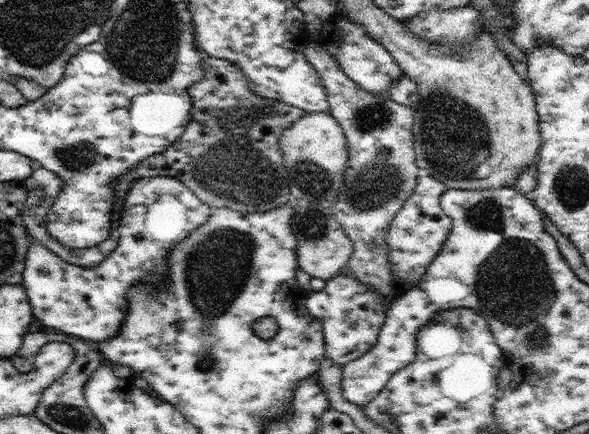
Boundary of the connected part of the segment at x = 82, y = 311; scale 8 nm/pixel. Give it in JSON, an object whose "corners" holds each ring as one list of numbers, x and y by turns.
{"corners":[[157,176,138,178,127,190,125,201,117,227,120,237,116,249,94,267,83,267,67,263,65,259,39,244,35,238,29,245,25,268,22,274,22,285,27,293,33,317,45,327,60,329,63,333,93,342,112,339,119,333,119,326,127,314,127,290,133,284,157,284,157,288,169,284,164,277,166,273,167,252,185,240,195,229,209,220,212,208,201,200,178,179]]}

